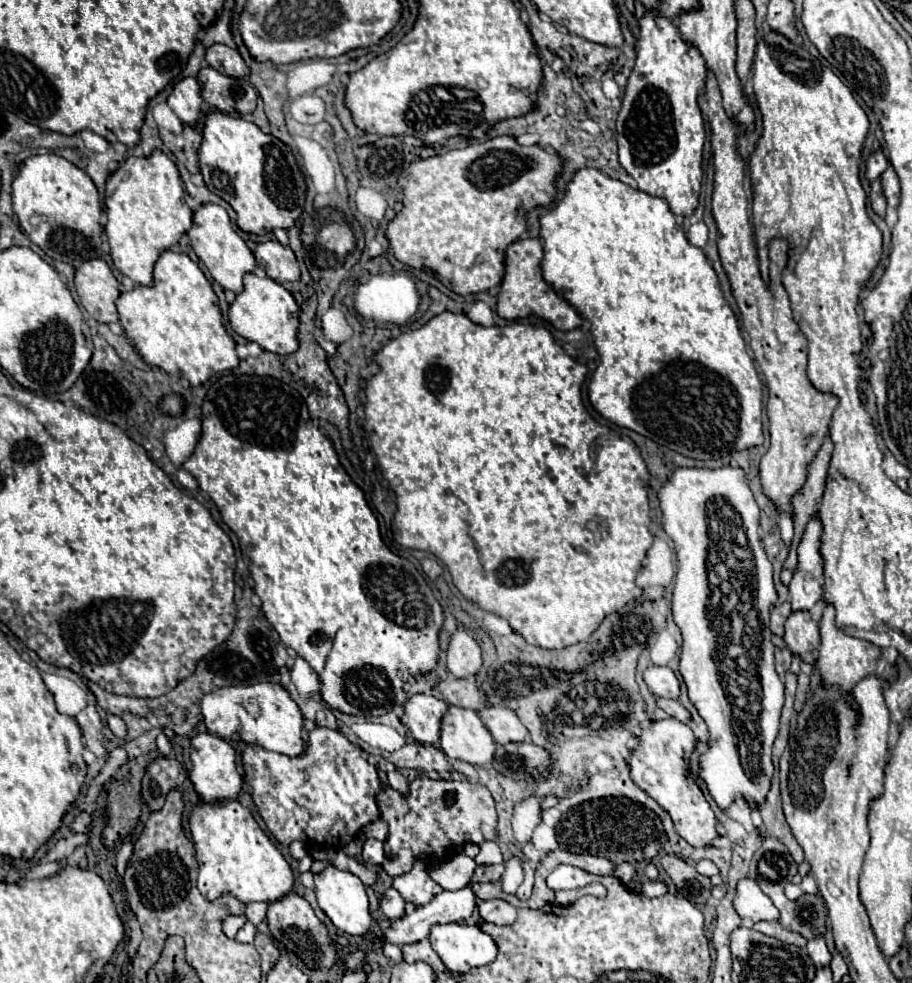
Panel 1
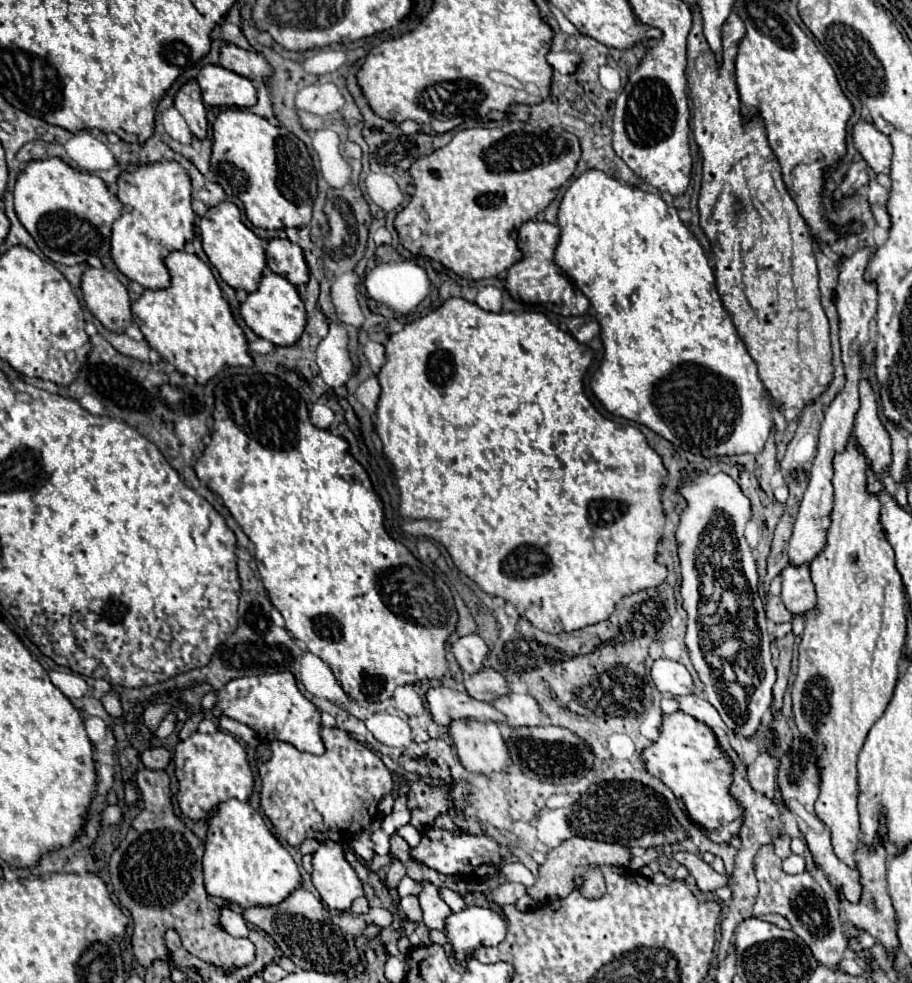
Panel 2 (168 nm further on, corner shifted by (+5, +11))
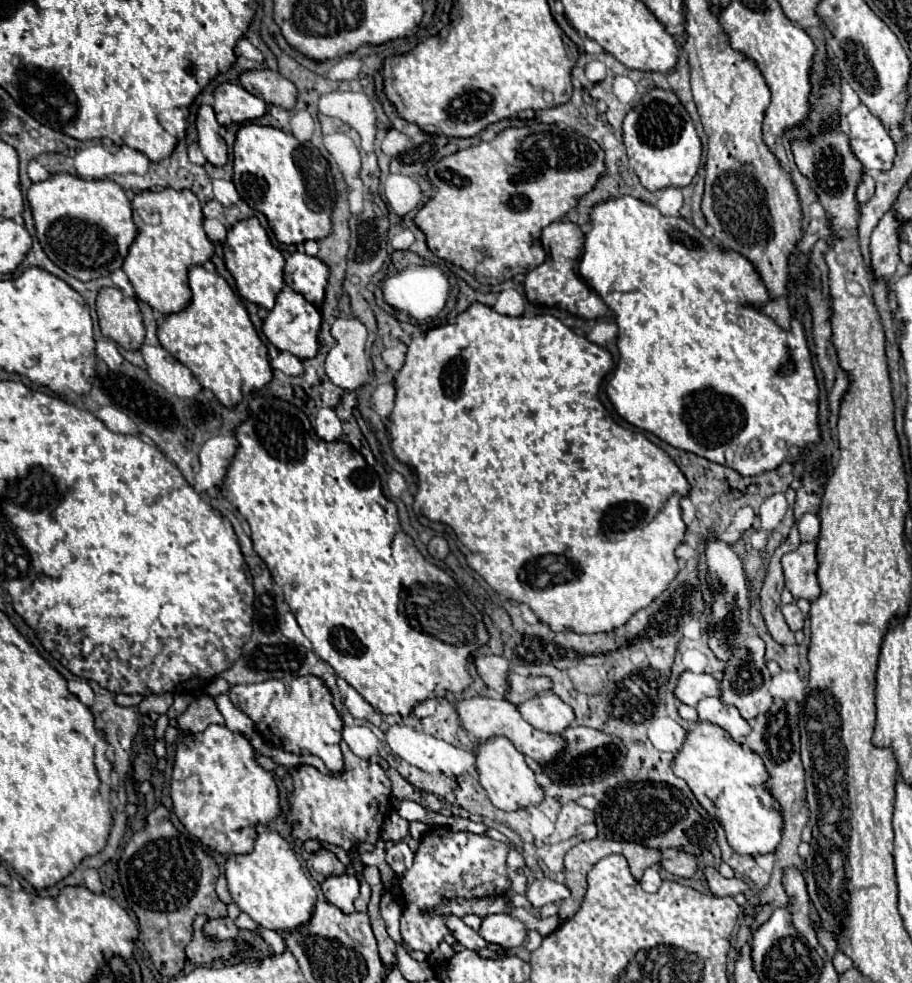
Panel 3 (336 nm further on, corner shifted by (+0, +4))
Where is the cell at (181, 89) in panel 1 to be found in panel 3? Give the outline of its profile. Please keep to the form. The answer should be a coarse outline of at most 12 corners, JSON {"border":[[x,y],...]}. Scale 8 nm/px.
{"border":[[214,109],[196,113],[198,145],[212,165],[224,165],[228,147],[218,133]]}

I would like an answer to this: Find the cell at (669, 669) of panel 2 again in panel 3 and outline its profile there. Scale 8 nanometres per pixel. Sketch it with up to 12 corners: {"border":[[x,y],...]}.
{"border":[[684,671],[674,695],[696,707],[704,697],[718,695],[720,687],[712,675]]}

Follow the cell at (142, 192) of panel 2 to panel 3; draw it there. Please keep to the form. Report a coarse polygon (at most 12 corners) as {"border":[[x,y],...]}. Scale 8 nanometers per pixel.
{"border":[[190,189],[140,191],[122,269],[162,315],[214,247]]}

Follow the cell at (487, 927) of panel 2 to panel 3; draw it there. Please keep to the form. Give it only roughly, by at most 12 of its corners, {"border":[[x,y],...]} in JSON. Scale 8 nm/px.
{"border":[[488,915],[478,935],[504,949],[522,945],[526,927],[510,915]]}

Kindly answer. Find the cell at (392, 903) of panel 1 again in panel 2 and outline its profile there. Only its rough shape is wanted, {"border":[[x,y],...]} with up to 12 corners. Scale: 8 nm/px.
{"border":[[393,860],[385,882],[397,888],[405,876],[405,864]]}

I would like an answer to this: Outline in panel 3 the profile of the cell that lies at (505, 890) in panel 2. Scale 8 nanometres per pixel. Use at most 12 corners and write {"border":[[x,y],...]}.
{"border":[[548,877],[528,885],[532,907],[556,903],[568,895],[564,883]]}

